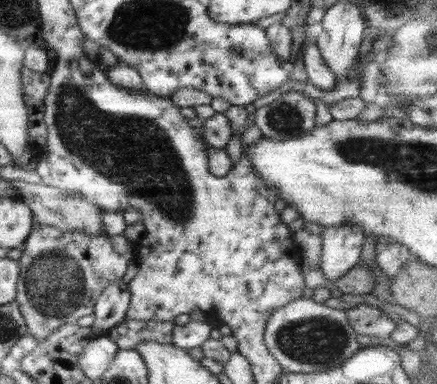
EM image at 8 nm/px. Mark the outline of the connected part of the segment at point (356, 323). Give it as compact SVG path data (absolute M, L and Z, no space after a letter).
M359 304L346 311L350 326L358 335L368 338L386 339L396 331L396 323L377 307Z

